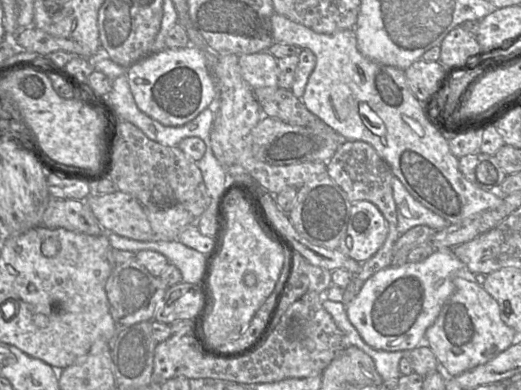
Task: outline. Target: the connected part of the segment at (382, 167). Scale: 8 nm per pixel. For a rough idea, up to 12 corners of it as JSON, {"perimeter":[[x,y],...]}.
{"perimeter":[[344,141],[326,162],[355,203],[378,207],[388,224],[382,247],[357,274],[390,267],[397,229],[392,171],[364,141]]}

